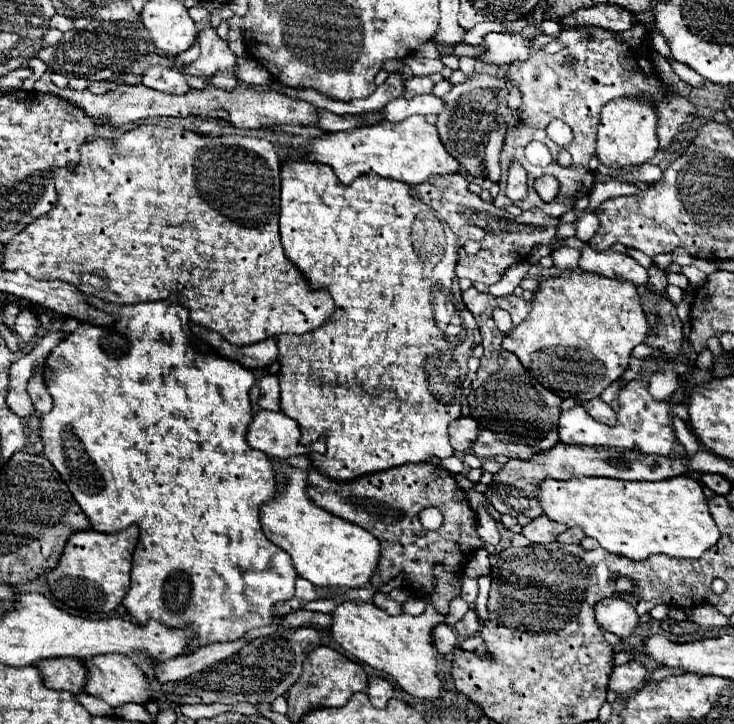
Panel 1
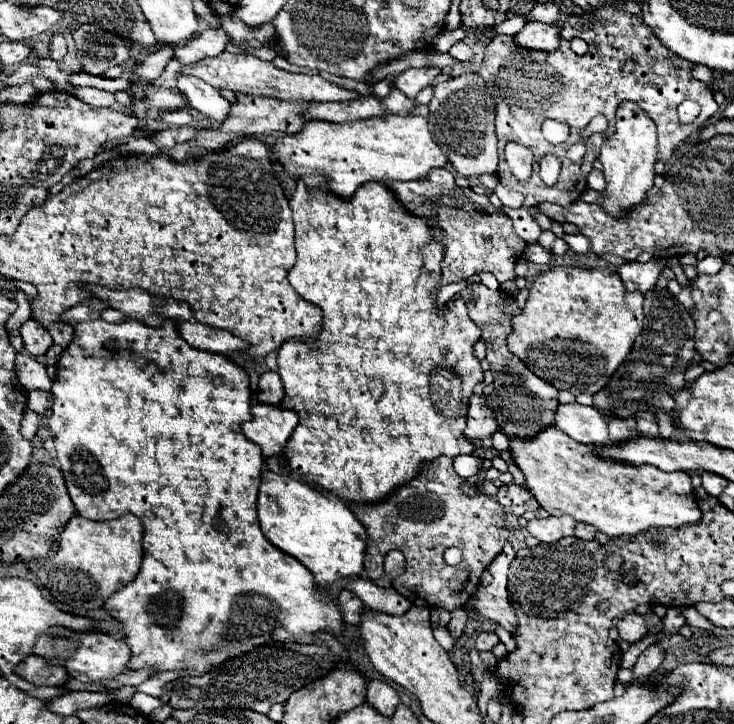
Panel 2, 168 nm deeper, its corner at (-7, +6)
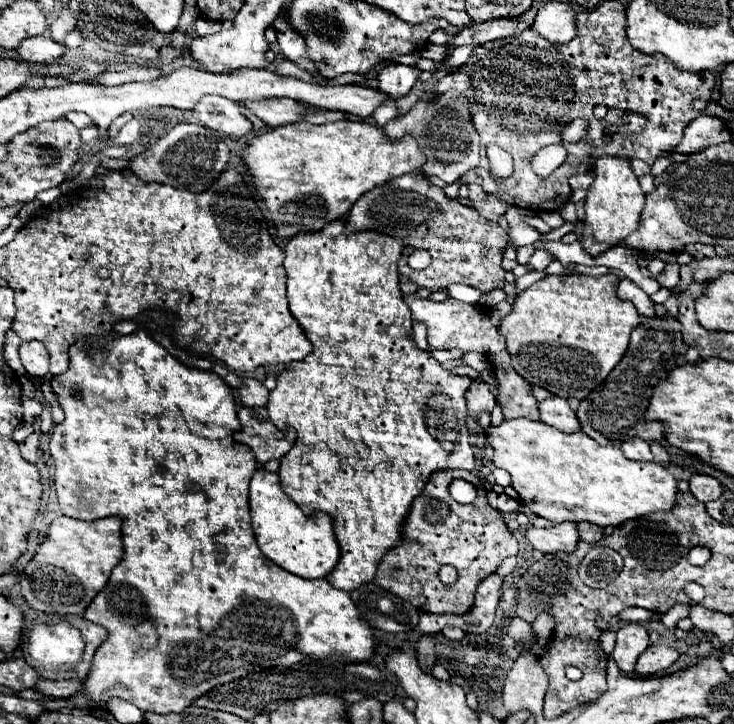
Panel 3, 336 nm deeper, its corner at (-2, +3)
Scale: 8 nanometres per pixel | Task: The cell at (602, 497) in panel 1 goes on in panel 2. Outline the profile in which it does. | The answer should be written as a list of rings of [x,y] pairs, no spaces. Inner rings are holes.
[[[555,426],[543,430],[527,442],[511,440],[511,454],[515,464],[525,474],[527,488],[535,494],[541,508],[545,508],[551,516],[569,514],[577,522],[595,526],[609,538],[637,536],[647,532],[649,528],[681,528],[687,524],[701,522],[703,512],[699,508],[697,498],[693,496],[691,476],[687,472],[663,472],[653,466],[627,466],[619,462],[605,462],[599,458],[599,450],[599,446],[575,442]]]

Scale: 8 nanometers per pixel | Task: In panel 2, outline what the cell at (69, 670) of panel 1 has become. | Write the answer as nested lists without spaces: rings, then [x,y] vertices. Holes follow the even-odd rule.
[[[37,654],[27,656],[15,668],[15,672],[37,688],[39,686],[63,686],[63,682],[67,682],[67,672],[61,664],[51,664],[47,658],[37,656]]]

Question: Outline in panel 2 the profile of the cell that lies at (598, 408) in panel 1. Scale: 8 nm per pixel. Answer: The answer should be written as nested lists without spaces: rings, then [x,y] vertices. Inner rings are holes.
[[[607,414],[609,424],[609,440],[611,442],[623,442],[623,438],[635,436],[635,420],[633,418],[619,418],[615,414]]]

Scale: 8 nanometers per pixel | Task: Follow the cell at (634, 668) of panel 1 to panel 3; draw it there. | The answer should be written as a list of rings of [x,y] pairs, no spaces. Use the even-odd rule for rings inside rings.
[[[660,643],[650,645],[650,649],[646,649],[646,653],[642,653],[642,657],[638,659],[636,673],[644,675],[644,677],[658,675],[664,669],[668,669],[678,657],[680,657],[680,651],[674,647],[660,645]]]

